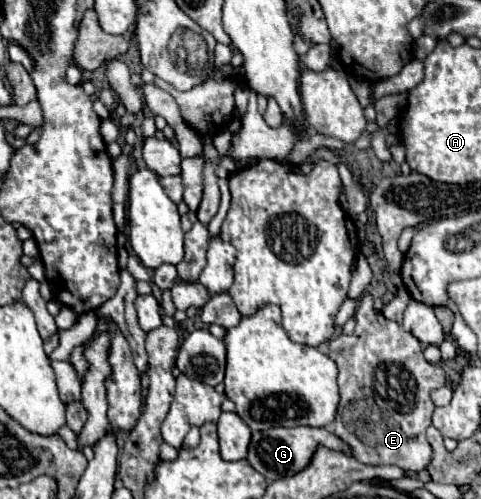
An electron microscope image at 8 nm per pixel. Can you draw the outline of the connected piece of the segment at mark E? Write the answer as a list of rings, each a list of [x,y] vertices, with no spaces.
[[[364,295],[356,309],[356,329],[352,335],[338,335],[328,343],[328,357],[338,365],[340,407],[332,431],[350,447],[352,457],[368,465],[398,465],[404,471],[422,471],[432,459],[432,447],[426,441],[426,429],[432,425],[430,417],[434,403],[430,389],[446,383],[444,369],[424,359],[422,345],[402,325],[388,321],[372,305],[372,295]]]

